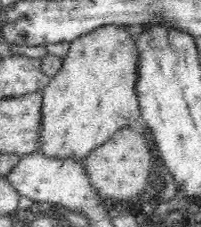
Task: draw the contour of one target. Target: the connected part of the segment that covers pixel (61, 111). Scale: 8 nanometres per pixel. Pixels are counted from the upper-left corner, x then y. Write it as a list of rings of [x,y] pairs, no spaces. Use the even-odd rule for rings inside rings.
[[[103,25],[71,43],[61,69],[43,88],[44,131],[40,152],[46,156],[85,159],[115,132],[141,115],[137,95],[141,51],[124,25]]]

